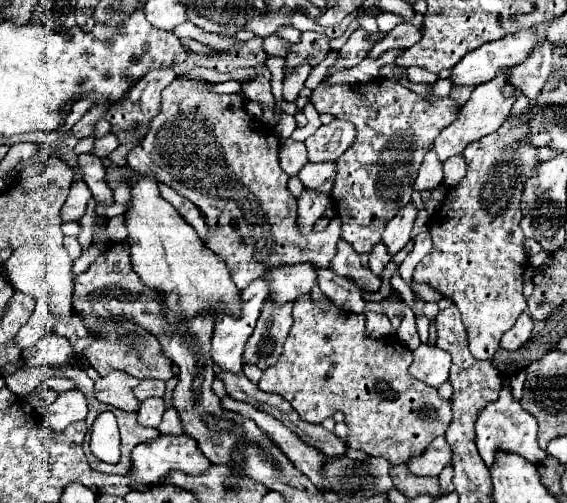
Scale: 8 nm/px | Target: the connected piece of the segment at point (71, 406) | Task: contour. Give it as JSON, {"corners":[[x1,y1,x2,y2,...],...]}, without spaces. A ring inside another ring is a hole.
{"corners":[[79,390,63,392,57,398,57,402,47,406,47,412,43,415,46,424,57,432,61,432,69,424,73,424,77,420,85,420,85,418,87,418,87,400]]}

